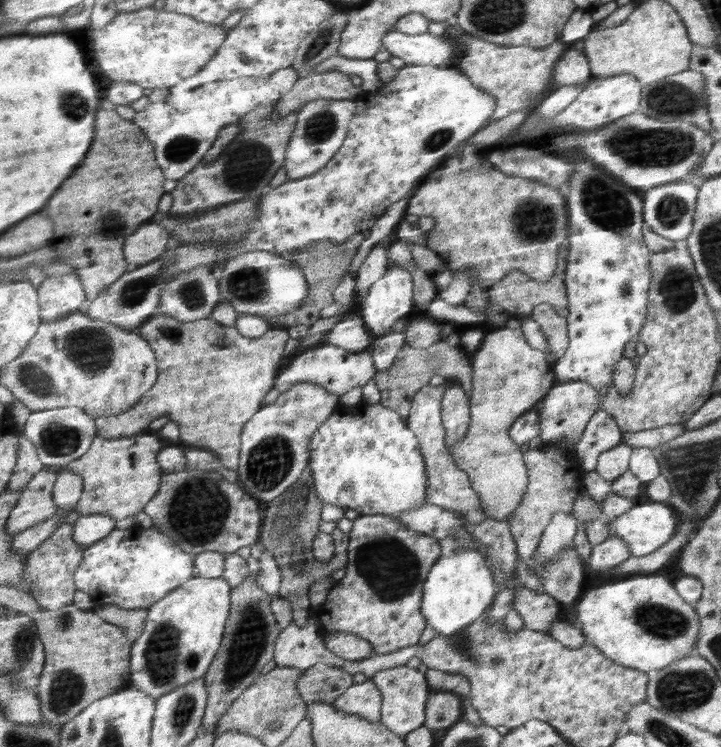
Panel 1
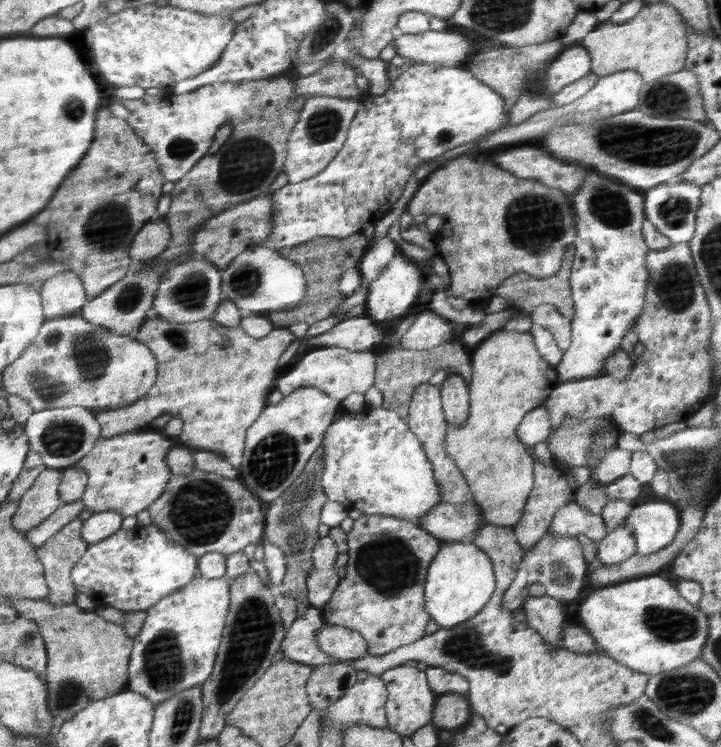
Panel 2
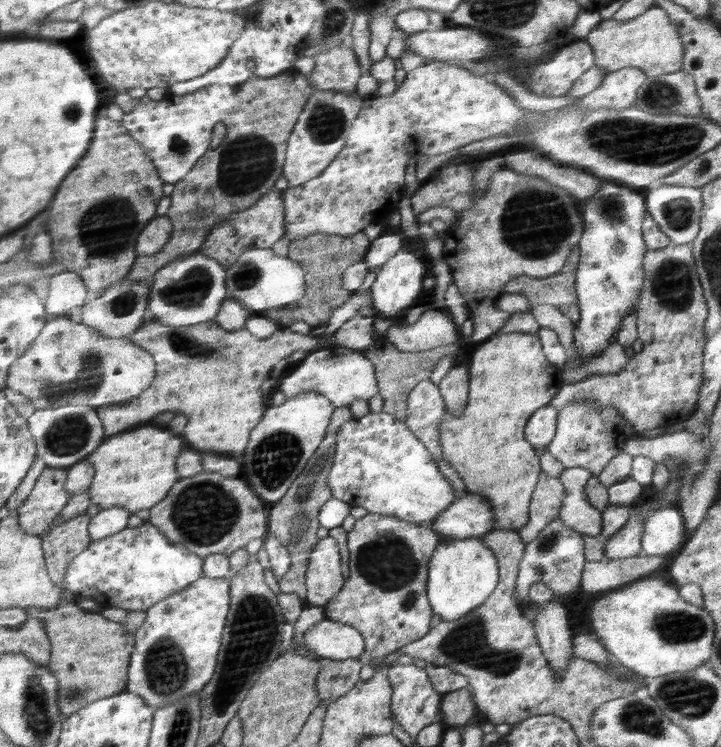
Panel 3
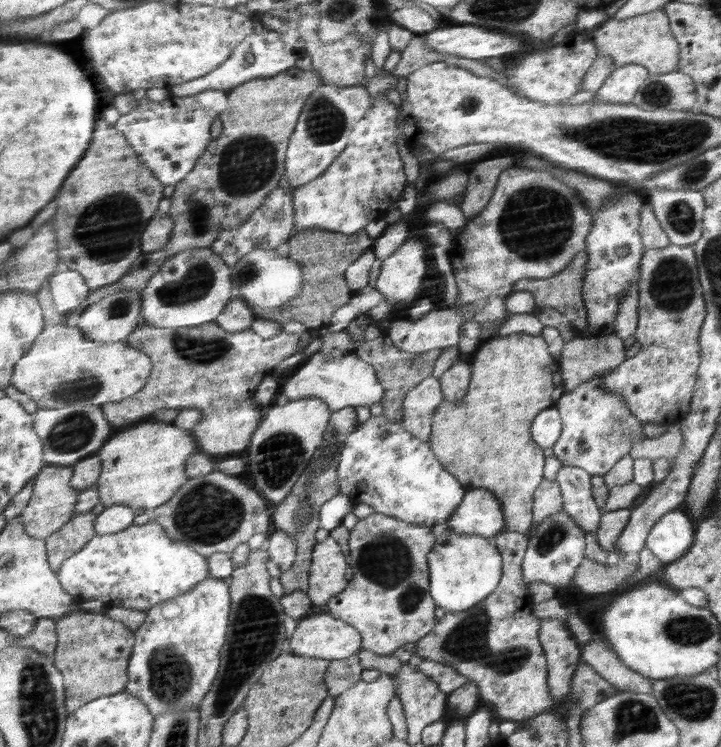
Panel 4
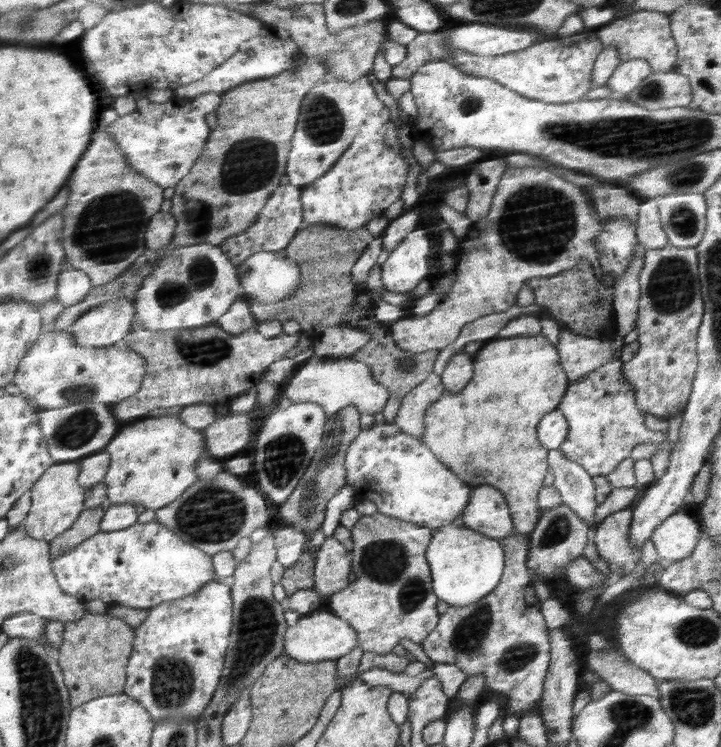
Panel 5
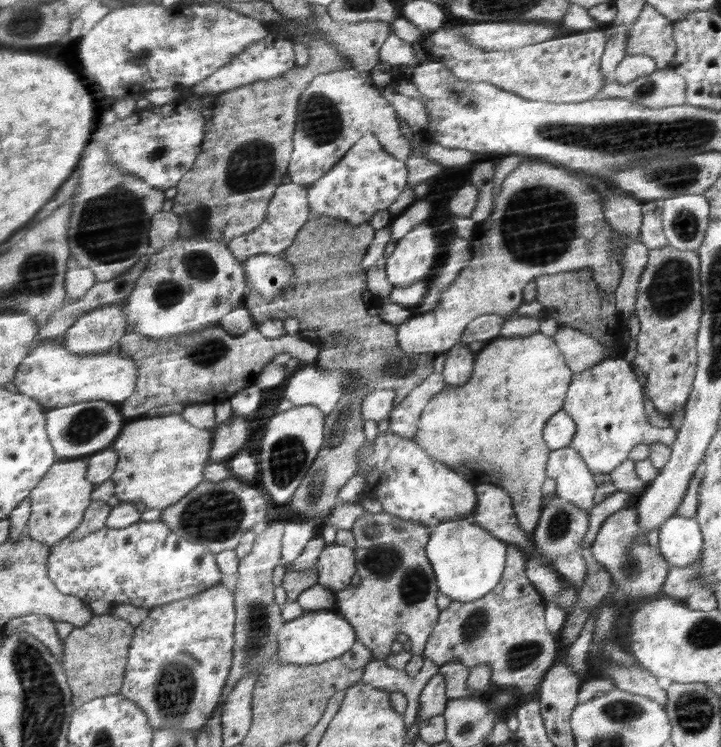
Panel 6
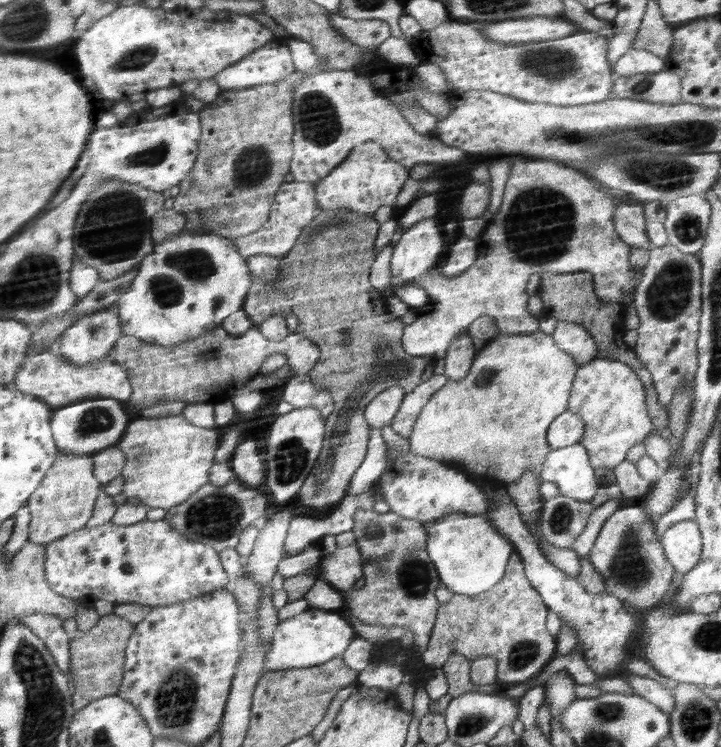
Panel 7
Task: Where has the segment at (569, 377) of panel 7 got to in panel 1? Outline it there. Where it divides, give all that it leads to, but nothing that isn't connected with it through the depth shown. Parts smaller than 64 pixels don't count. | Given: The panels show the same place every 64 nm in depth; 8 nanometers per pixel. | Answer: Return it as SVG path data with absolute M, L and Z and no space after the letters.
M506 326L484 336L478 350L471 355L473 367L473 389L469 395L471 402L469 413L471 416L469 430L465 437L449 449L455 466L465 471L474 492L478 494L480 506L484 516L488 519L506 521L514 514L514 510L522 504L526 494L526 486L530 484L529 468L526 467L524 454L520 451L520 444L509 437L509 428L522 416L532 410L533 406L548 396L554 386L555 373L552 364L548 362L546 354L541 350L532 348L522 331Z

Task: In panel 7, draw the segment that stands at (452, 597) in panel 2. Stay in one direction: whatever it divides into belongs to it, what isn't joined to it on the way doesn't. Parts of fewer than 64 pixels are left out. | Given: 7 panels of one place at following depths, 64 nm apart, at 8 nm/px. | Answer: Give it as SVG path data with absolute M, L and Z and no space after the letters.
M454 513L425 524L428 531L428 553L437 567L441 583L453 594L477 596L486 593L502 580L509 566L511 554L516 552L514 544L502 536L484 515Z

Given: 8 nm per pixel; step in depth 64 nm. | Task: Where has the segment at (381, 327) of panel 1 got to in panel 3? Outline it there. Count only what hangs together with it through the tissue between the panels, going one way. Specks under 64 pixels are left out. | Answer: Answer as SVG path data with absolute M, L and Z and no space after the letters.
M400 249L379 268L371 288L371 306L377 310L377 318L396 316L406 310L422 290L424 258L418 262L416 253Z

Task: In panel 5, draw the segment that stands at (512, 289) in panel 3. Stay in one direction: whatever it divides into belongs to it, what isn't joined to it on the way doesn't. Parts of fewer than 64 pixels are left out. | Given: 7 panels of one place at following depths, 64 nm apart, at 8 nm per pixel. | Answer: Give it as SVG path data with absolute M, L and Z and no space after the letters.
M578 261L578 266L564 270L553 277L539 277L525 282L534 292L536 304L548 310L559 324L582 336L603 339L615 331L613 320L613 291L600 285L588 261Z

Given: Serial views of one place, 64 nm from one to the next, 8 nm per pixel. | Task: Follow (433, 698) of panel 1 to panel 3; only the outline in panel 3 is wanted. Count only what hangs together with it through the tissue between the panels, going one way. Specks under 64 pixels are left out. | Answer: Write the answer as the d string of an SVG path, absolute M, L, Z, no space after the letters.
M467 685L460 690L445 693L440 701L438 721L446 727L462 729L477 713L473 691Z

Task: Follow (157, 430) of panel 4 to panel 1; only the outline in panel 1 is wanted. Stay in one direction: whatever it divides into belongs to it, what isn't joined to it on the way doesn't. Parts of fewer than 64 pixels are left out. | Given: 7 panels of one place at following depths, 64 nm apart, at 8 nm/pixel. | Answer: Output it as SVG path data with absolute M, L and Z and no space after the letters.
M144 432L126 438L107 439L100 435L93 447L64 470L78 472L86 479L84 496L77 511L84 515L110 514L116 520L126 520L144 512L158 496L166 471L159 463L161 452L171 446L158 432Z

